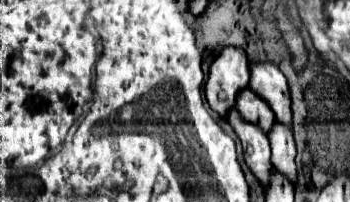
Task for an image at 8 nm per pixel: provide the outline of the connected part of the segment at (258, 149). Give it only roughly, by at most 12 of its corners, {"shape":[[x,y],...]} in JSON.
{"shape":[[235,107],[227,121],[241,139],[245,163],[265,185],[271,149],[261,127],[245,123]]}

